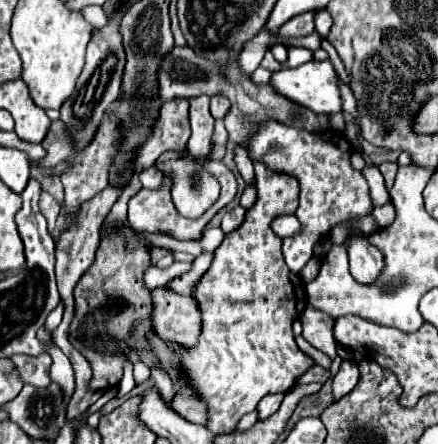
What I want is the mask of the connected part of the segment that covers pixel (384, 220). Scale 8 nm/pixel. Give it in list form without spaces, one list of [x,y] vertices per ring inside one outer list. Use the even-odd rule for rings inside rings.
[[[390,202],[383,206],[375,207],[371,214],[380,227],[386,227],[392,224],[396,216],[394,206]]]

